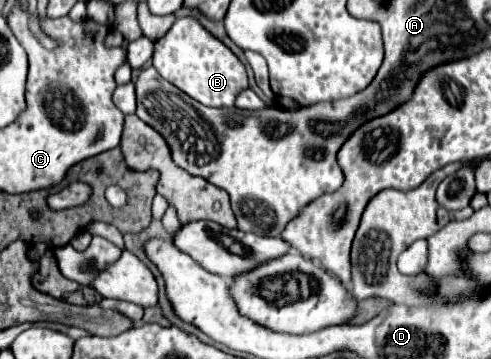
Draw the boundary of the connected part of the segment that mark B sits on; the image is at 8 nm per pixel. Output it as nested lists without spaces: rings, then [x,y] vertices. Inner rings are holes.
[[[193,17],[177,19],[171,29],[155,41],[153,67],[163,79],[169,79],[183,93],[207,107],[233,107],[237,93],[247,87],[247,71],[241,61]]]

